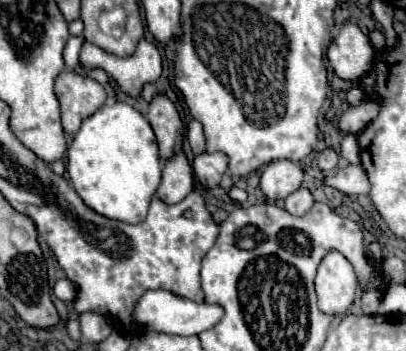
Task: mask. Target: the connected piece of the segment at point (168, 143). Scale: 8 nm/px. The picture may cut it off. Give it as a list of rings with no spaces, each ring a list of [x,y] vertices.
[[[157,94],[151,100],[147,120],[157,136],[159,154],[163,158],[169,158],[169,156],[175,156],[177,152],[181,152],[183,122],[181,122],[181,116],[179,116],[175,104],[165,94]]]

